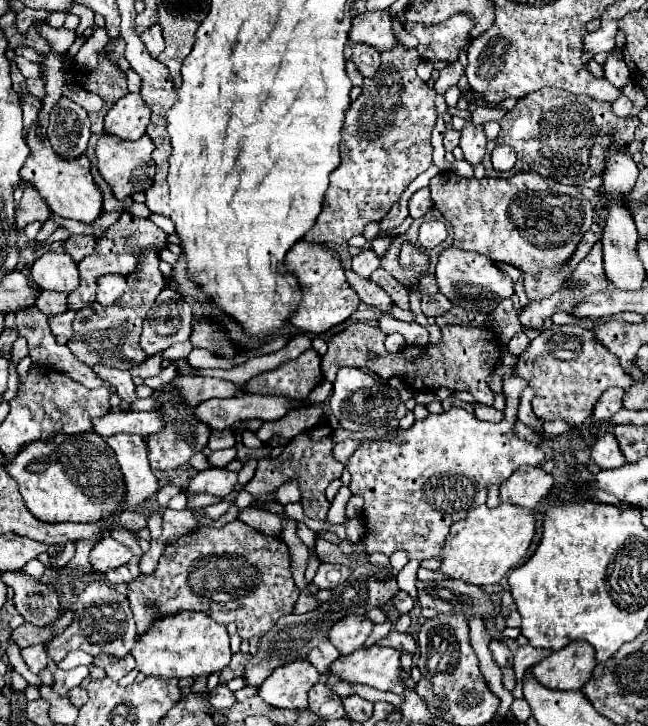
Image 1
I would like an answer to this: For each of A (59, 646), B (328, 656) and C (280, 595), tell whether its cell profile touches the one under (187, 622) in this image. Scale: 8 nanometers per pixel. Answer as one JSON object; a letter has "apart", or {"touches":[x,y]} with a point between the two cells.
{"A":{"touches":[133,645]},"B":"apart","C":{"touches":[183,611]}}

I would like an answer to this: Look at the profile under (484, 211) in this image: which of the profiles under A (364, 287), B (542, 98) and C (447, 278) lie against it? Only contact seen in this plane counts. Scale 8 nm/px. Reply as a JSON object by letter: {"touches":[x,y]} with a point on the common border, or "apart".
{"A":"apart","B":{"touches":[548,177]},"C":{"touches":[475,251]}}

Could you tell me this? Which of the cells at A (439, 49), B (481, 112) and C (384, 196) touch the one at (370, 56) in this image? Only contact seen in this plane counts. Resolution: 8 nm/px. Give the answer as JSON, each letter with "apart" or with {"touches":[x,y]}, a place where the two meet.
{"A":"apart","B":"apart","C":{"touches":[377,68]}}

